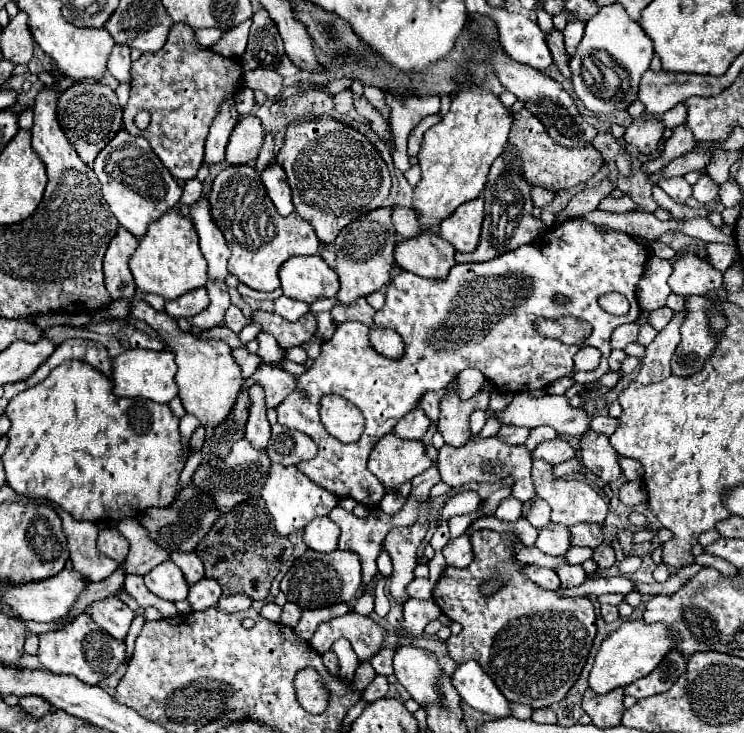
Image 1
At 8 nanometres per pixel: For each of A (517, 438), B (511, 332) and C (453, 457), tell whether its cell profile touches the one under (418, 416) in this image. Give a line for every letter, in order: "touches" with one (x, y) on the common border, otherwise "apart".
A: apart
B: touches (403, 416)
C: apart

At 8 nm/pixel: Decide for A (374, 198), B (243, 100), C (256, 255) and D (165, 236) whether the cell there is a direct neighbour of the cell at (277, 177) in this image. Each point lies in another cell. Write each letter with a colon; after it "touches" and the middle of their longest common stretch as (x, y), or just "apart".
A: touches (287, 181)
B: apart
C: touches (271, 200)
D: apart

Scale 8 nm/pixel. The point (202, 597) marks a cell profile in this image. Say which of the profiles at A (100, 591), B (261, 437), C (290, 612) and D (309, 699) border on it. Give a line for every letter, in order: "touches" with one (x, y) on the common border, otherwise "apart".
A: apart
B: apart
C: apart
D: apart

